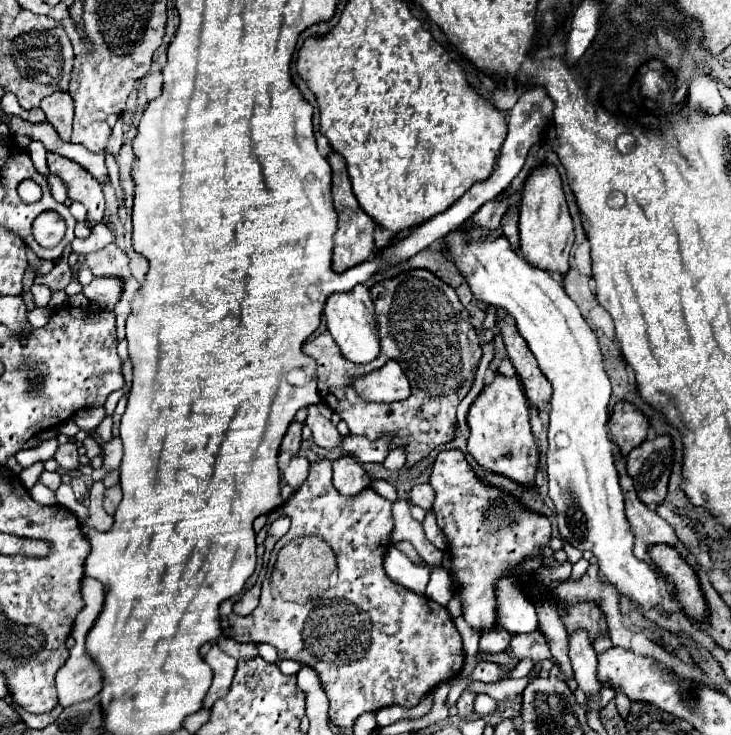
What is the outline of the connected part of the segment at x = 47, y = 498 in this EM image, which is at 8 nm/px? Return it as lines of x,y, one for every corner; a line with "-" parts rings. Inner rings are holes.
35,483
35,487
29,491
31,493
31,497
37,501
37,503
47,503
47,505
55,505
57,501
55,501
55,493
51,491
51,489
47,489
45,485
41,485
41,483

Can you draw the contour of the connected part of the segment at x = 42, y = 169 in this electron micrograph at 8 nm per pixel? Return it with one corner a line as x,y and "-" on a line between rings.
31,141
31,145
27,147
27,151
29,151
29,155
31,155
33,163
35,163
35,169
37,169
41,175
47,177
49,169
47,169
47,163
45,163
45,155
47,155
45,145
43,145
41,141

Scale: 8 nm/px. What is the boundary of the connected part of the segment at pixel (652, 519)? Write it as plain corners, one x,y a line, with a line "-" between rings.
615,447
615,465
619,471
619,483
625,495
625,515
631,525
631,531
635,535
635,557
651,563
647,549
649,545
655,543
667,543
667,545
677,545
679,539
675,537
673,527
661,519
655,511
651,511
647,505
643,505
633,489
633,479
627,473
625,457
621,451

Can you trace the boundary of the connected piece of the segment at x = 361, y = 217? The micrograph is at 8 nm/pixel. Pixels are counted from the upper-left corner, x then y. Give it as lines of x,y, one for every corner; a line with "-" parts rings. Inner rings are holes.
331,151
327,155
327,161
333,169
333,187
331,187
331,195
333,195
333,205
335,211
339,215
339,227
335,233
335,247
333,247
333,269
337,271
345,271
349,267
355,267
363,261
369,259
369,255
373,253
373,229
375,229
375,221
361,209
353,189
351,189
351,181
347,175
347,167
345,167
345,159

